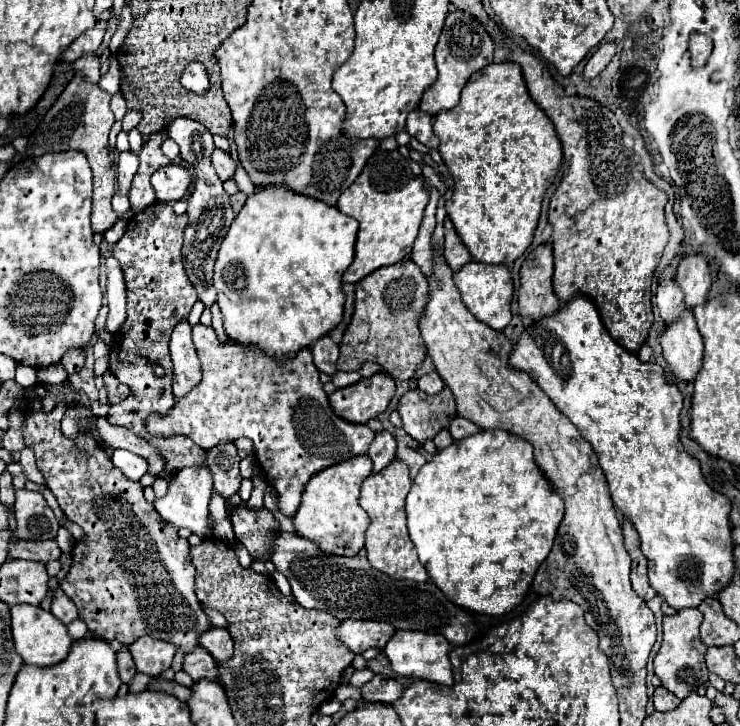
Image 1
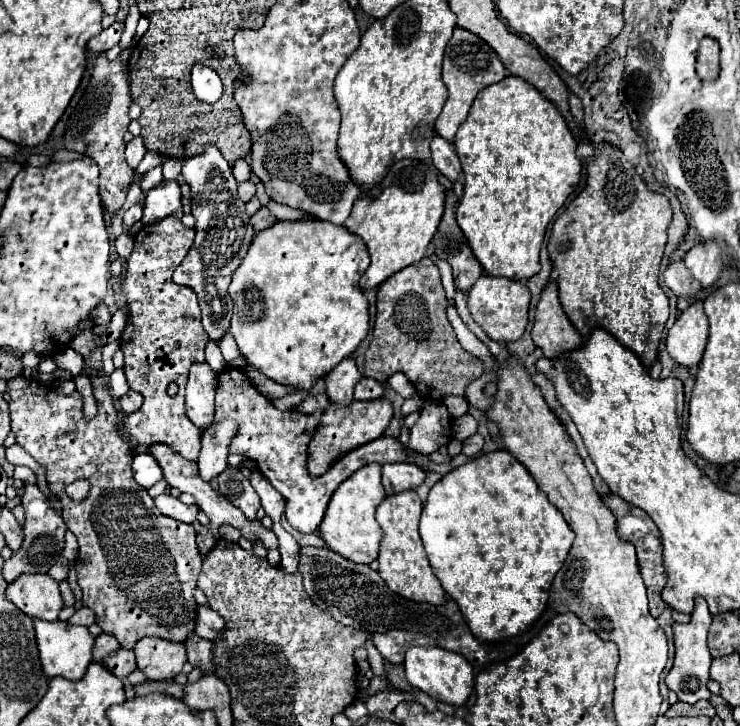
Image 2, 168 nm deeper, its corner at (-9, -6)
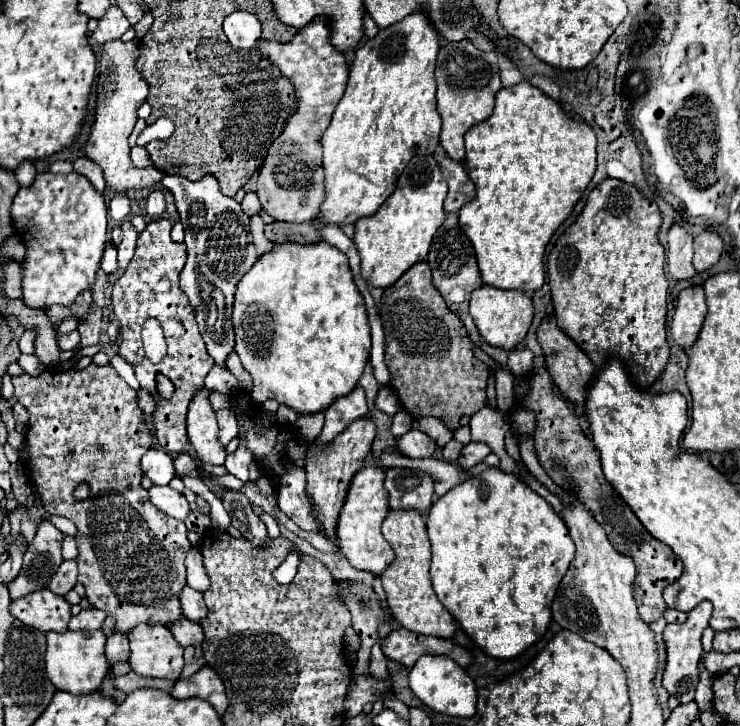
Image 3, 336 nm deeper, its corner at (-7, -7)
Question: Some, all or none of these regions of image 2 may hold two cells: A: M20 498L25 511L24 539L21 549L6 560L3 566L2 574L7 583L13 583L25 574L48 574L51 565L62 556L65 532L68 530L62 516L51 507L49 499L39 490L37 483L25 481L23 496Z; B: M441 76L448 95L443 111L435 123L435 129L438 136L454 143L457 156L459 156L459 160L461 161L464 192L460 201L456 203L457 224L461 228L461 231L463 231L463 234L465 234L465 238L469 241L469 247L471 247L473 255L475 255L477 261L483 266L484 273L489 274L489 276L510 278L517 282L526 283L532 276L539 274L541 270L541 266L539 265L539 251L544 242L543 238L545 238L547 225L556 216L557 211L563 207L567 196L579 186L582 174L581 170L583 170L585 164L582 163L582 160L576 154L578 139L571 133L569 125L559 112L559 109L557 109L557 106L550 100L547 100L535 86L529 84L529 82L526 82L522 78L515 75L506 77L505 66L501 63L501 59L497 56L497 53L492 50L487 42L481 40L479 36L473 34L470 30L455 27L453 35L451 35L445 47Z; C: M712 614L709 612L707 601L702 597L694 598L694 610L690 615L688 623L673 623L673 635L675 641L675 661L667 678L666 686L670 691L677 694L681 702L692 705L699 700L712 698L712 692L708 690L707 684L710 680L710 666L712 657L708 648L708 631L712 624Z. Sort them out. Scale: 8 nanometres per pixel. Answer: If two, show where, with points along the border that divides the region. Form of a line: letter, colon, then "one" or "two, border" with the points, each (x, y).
A: one
B: two, border (506, 77), (487, 85), (474, 98), (466, 118), (455, 132), (454, 142)
C: one

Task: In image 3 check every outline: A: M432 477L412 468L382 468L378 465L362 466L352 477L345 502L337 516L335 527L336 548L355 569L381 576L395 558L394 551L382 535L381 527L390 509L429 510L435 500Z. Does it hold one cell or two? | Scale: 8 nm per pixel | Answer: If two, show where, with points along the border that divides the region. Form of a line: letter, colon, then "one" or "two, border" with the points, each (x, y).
A: two, border (385, 469), (383, 485), (390, 508)

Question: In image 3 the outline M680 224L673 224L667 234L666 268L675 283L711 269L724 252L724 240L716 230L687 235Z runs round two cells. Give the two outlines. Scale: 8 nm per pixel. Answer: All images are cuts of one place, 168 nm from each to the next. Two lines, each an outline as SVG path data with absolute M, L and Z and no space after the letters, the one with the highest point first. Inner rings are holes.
M673 224L667 234L666 268L669 270L669 279L675 283L693 279L698 273L692 262L694 235L687 235L685 229L679 227L680 224Z
M709 228L710 231L695 233L693 239L693 267L698 273L706 272L717 264L721 254L724 252L724 240L716 230Z

